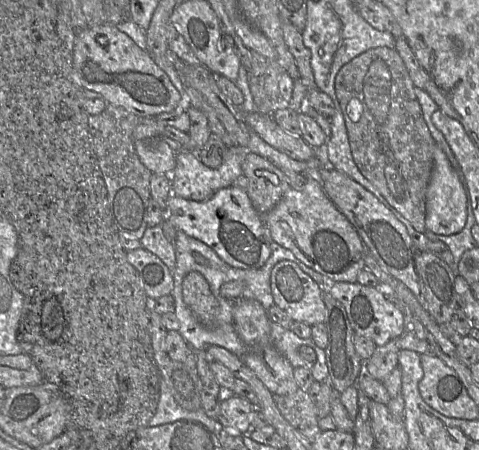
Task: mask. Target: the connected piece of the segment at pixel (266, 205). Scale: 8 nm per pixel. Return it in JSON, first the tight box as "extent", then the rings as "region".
{"extent":[241,154,291,216],"region":[[[247,154],[241,168],[248,180],[247,194],[261,216],[268,214],[291,188],[284,172],[258,154]]]}

